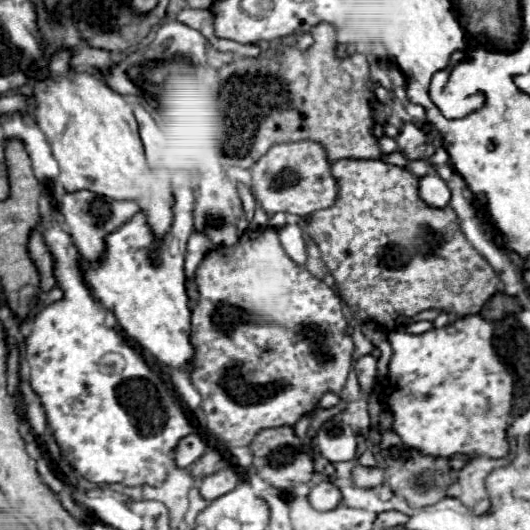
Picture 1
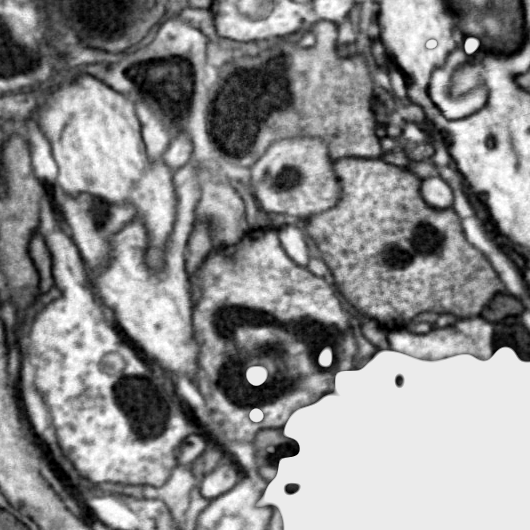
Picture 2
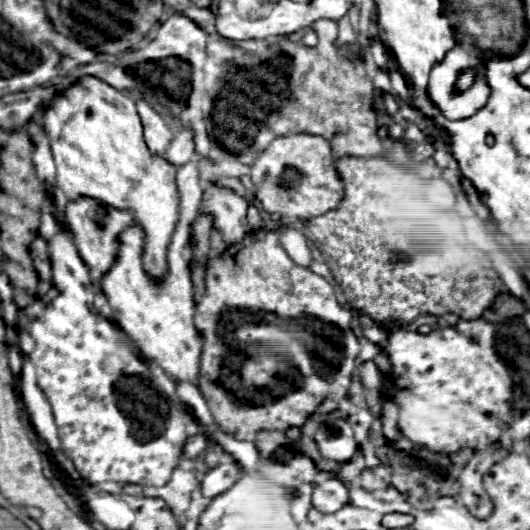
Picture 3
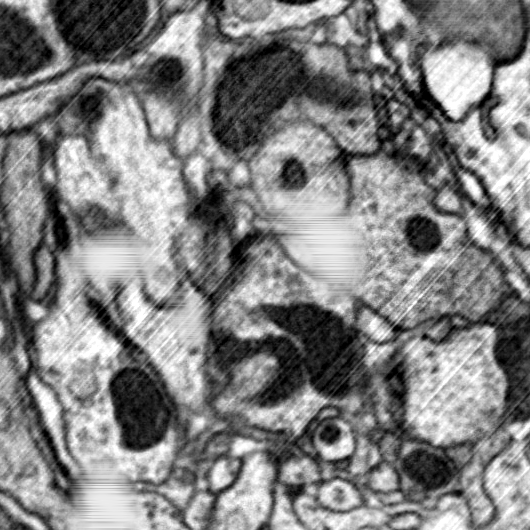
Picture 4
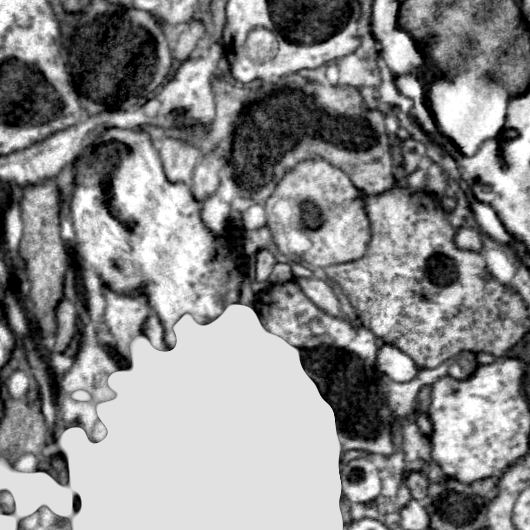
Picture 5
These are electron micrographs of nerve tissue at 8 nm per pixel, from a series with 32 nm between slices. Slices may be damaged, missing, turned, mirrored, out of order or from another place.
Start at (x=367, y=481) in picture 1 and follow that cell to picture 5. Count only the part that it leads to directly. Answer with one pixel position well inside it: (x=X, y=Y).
(x=415, y=519)

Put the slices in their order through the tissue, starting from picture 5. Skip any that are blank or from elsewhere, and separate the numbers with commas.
5, 4, 3, 2, 1

